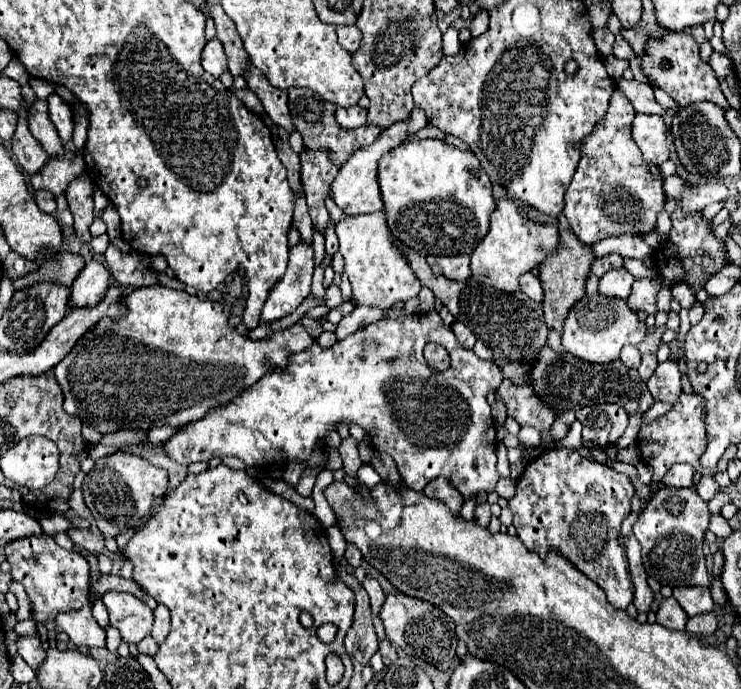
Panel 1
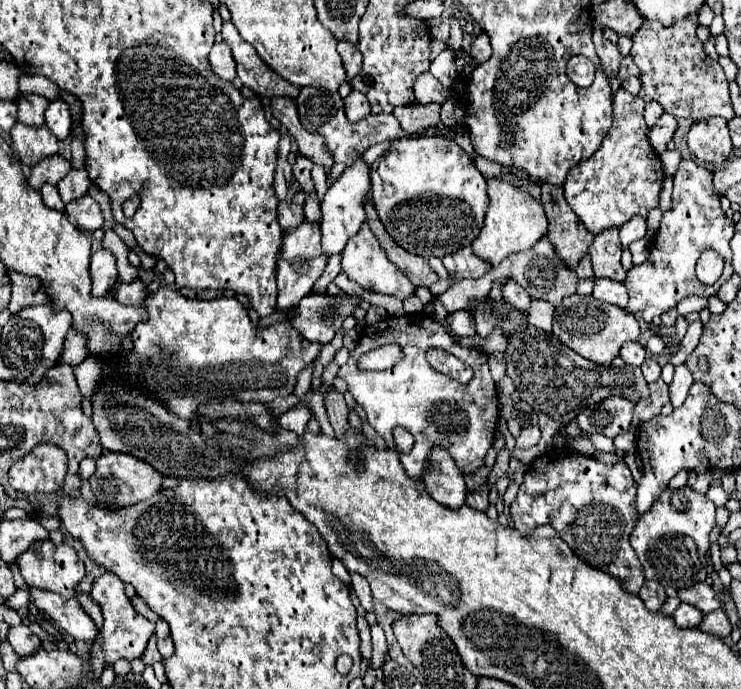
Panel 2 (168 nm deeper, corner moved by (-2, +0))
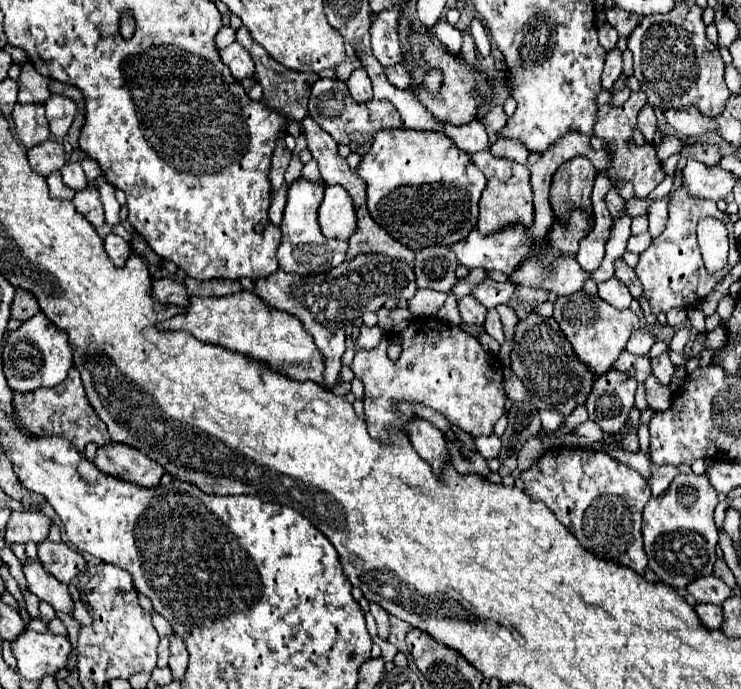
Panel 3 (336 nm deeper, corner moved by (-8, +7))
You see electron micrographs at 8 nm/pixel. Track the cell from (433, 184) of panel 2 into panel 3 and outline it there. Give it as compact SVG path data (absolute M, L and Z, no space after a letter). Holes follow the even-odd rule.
M382 130L374 136L374 144L366 156L362 156L356 174L366 182L366 206L374 222L384 228L394 240L410 250L422 250L426 246L444 244L452 246L454 242L466 238L476 226L478 218L478 200L486 180L470 156L460 150L444 132L426 132L426 130Z

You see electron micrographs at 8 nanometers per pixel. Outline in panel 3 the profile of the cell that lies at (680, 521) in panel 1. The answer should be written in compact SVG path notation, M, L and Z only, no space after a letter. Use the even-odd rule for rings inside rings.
M678 474L668 490L652 498L644 508L644 550L648 554L648 566L654 574L674 586L686 588L698 576L710 574L716 562L718 530L714 526L714 508L718 504L718 492L710 486L708 474Z

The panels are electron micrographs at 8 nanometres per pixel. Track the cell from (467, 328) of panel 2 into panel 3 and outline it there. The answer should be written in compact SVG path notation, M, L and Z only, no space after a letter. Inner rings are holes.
M474 296L460 298L458 300L458 310L460 310L460 316L462 316L464 324L478 324L478 326L484 324L486 308L478 300L474 300Z

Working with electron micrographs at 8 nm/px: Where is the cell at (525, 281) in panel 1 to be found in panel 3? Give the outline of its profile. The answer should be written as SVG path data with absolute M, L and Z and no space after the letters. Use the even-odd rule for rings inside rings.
M486 278L478 286L474 286L472 294L486 308L496 308L500 304L506 304L506 300L510 300L510 296L514 296L514 290L516 290L516 286L510 284L510 282L508 284L498 284L498 282Z

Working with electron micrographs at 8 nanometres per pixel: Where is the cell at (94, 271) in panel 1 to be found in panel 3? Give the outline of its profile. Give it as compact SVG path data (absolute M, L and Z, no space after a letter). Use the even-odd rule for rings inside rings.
M108 234L104 238L104 246L106 246L106 254L114 262L114 266L122 266L128 260L128 256L132 254L130 244L116 234Z

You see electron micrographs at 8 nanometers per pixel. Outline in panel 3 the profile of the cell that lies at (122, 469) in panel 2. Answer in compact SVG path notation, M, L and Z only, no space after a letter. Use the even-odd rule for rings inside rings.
M110 442L106 446L100 446L94 464L110 476L118 476L122 480L128 480L144 488L158 486L164 474L164 468L158 462L150 460L140 450L120 442Z

